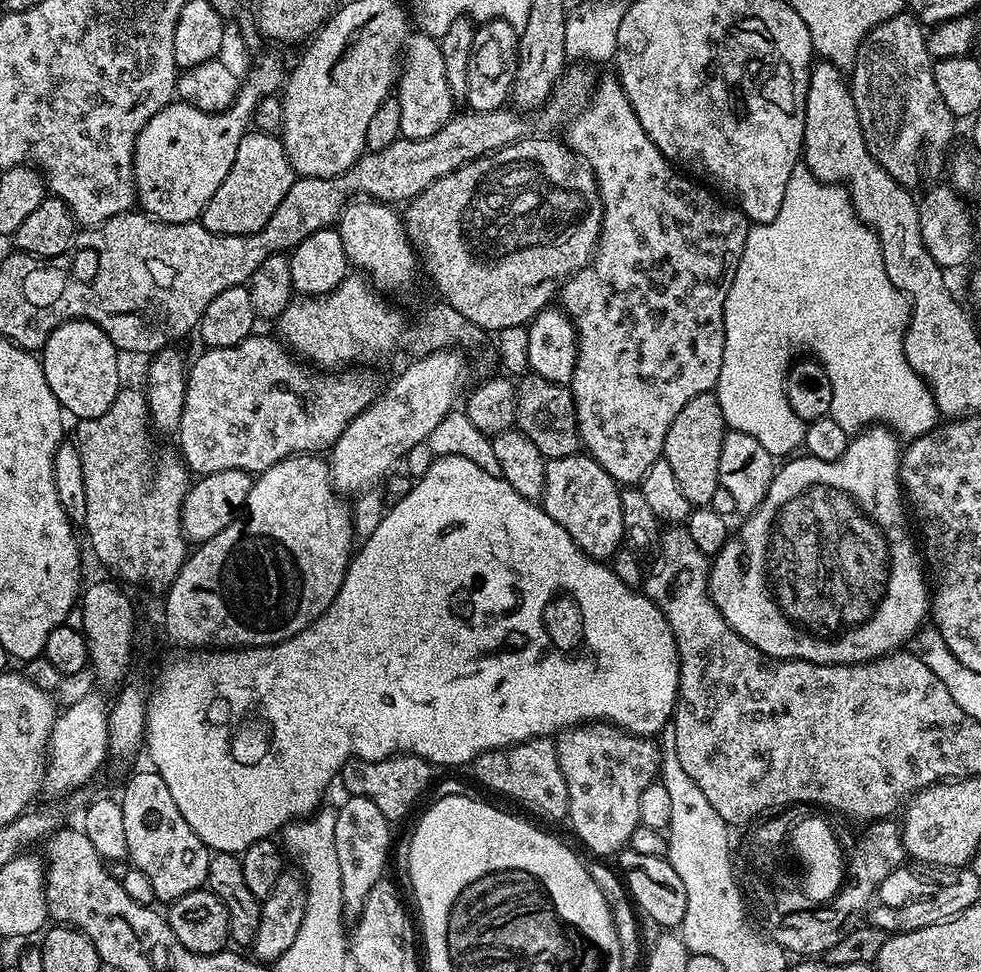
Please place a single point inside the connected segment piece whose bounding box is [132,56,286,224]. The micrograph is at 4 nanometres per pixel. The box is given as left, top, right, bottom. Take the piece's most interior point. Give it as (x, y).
(180, 157)

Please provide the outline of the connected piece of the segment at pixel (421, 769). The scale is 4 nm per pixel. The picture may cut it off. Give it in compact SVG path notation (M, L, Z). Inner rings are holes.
M401 754L389 760L348 760L340 769L339 783L344 783L348 796L370 798L390 822L397 822L416 804L416 799L428 788L432 780L433 765L420 756Z

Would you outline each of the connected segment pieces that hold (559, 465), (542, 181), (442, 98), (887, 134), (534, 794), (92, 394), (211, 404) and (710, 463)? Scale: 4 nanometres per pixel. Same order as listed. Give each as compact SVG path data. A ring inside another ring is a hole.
M587 454L554 458L544 465L542 507L593 560L607 561L624 540L620 491L615 480Z
M521 138L515 144L507 144L504 148L499 148L496 152L491 152L489 156L478 158L434 182L424 192L417 194L407 205L408 209L403 209L402 219L404 230L411 241L413 249L418 253L422 261L422 268L428 271L428 276L432 279L434 287L440 291L439 299L443 303L450 305L462 318L466 318L471 324L488 334L495 334L498 330L506 330L506 326L527 325L538 313L549 307L548 300L557 295L559 289L563 288L568 277L582 270L592 259L593 252L596 251L596 243L600 237L600 223L602 222L602 202L600 192L596 188L596 179L587 164L580 157L568 149L567 143L556 140L528 140Z
M416 34L407 41L402 52L402 67L394 85L394 99L402 110L400 135L405 140L430 138L430 134L442 130L442 126L454 115L450 82L446 82L446 65L442 63L437 37Z
M901 14L874 26L874 30L866 34L866 38L858 46L856 60L850 69L854 110L858 112L866 150L870 150L878 166L882 166L882 170L886 170L886 174L890 174L894 182L909 190L920 187L923 189L941 179L940 171L943 168L945 171L946 161L949 159L948 147L956 136L958 120L953 116L950 106L942 102L942 94L938 94L933 63L934 58L928 52L926 32L920 21L911 14Z
M547 736L528 740L524 744L514 744L511 748L499 748L483 752L470 765L470 771L484 788L509 796L516 804L521 804L533 817L545 816L548 820L563 821L568 814L566 778L562 778L562 768L558 766L556 745Z
M89 320L66 321L50 334L42 349L46 382L50 382L50 390L54 390L61 409L76 416L77 421L98 418L110 410L110 402L114 402L122 387L119 358L114 342Z
M253 334L242 342L238 342L238 346L209 348L201 351L201 356L193 364L191 361L190 367L186 372L188 381L186 382L182 418L180 419L180 427L178 429L178 437L180 436L178 452L184 463L187 464L189 473L205 476L206 474L214 474L218 470L242 470L243 472L259 474L266 471L270 466L282 462L287 456L323 453L323 448L324 451L331 449L332 445L336 443L336 440L342 434L342 430L346 430L346 426L350 426L350 422L354 418L358 418L358 414L362 414L362 410L370 407L376 401L377 396L380 395L382 391L380 376L371 367L352 366L347 370L317 370L315 367L309 366L307 363L297 359L279 339L273 339L271 340L268 336Z
M715 391L698 394L698 398L690 398L682 410L670 422L670 430L666 430L666 442L662 459L670 466L674 479L678 482L678 490L694 506L711 505L714 490L720 487L718 474L718 458L722 454L722 442L726 425L722 406L718 402Z

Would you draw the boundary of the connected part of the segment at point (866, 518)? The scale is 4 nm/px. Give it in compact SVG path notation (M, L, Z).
M869 426L849 439L848 449L837 460L819 460L807 454L785 459L781 463L784 465L781 468L779 465L768 481L766 498L762 498L755 512L743 517L744 525L733 536L731 533L725 539L708 569L708 595L728 625L742 638L746 638L746 642L762 650L762 654L779 660L805 660L815 664L865 664L888 652L903 649L925 623L930 612L930 584L926 579L926 565L918 551L917 541L908 537L910 520L906 515L906 501L900 486L902 444L899 442L893 429Z

